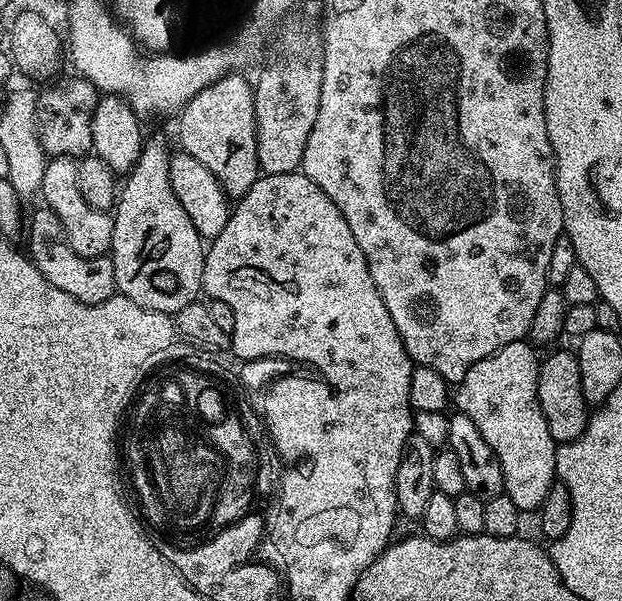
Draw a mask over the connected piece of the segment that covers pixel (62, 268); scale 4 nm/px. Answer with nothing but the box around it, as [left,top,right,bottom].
[27,205,118,305]

